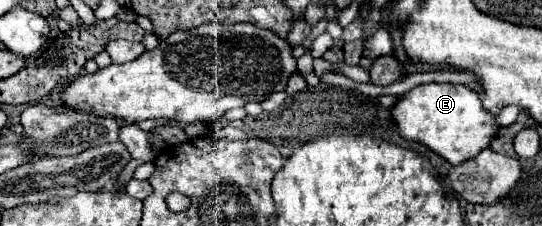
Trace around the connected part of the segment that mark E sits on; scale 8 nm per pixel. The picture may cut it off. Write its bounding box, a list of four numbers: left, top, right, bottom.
[392,84,500,166]

